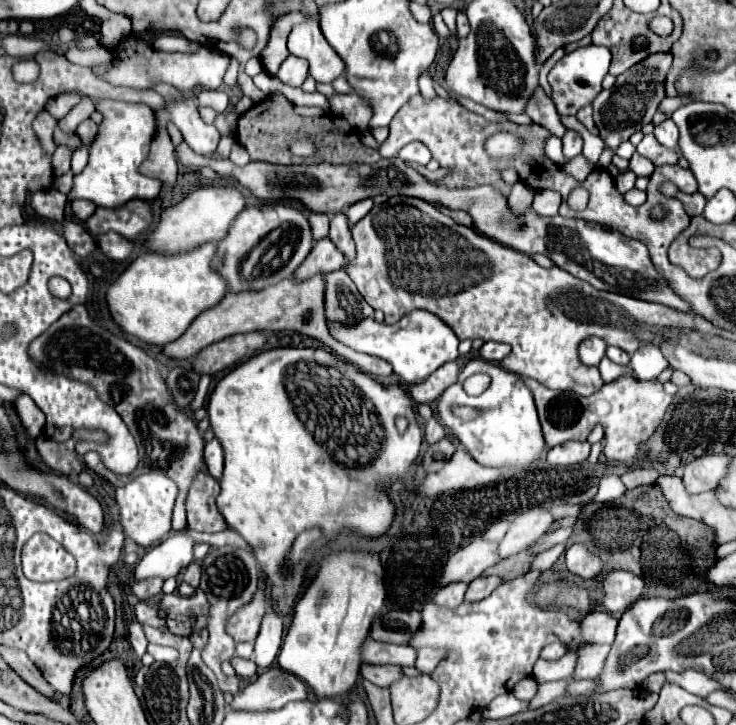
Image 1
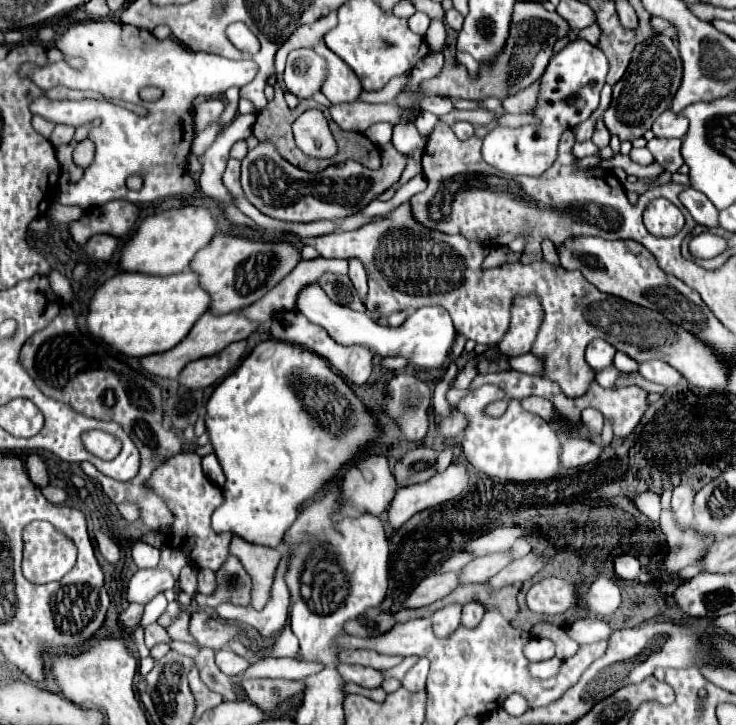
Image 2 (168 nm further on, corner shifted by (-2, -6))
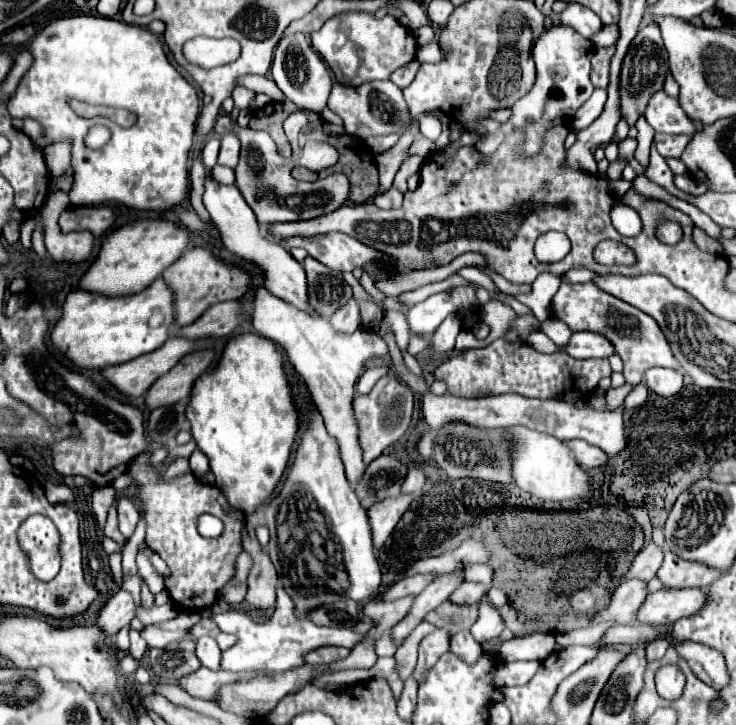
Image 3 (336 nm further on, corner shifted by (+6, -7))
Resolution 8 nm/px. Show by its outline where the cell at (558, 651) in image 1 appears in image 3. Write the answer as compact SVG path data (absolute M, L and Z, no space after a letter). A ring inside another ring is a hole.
M529 635L529 637L515 637L501 643L501 659L503 661L543 661L553 653L553 637L551 635Z

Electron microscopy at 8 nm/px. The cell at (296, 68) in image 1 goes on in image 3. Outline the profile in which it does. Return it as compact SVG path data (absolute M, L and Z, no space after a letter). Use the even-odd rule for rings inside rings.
M295 33L285 37L275 51L275 59L271 65L271 73L273 73L273 81L277 83L277 87L285 93L285 97L289 101L293 101L299 109L303 111L315 111L321 113L323 107L327 105L327 97L331 91L331 71L329 67L323 63L323 59L319 57L319 53L315 53L311 49L311 39L309 35L303 33Z

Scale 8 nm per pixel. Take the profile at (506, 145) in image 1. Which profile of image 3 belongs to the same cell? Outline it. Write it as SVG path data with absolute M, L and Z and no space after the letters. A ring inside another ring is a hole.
M565 25L545 29L545 33L533 45L533 59L537 63L537 81L533 89L511 107L513 111L511 119L505 121L497 133L481 137L475 147L483 155L493 155L509 135L519 133L521 141L515 145L515 157L523 157L523 159L535 157L541 151L545 133L553 129L553 125L569 125L577 109L591 97L595 89L589 79L593 51L595 51L593 43L581 37L575 29L569 29Z

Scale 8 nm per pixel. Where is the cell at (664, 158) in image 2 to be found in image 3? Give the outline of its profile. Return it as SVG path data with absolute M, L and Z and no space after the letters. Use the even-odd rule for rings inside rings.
M655 135L655 149L659 151L661 157L671 159L671 157L679 157L683 153L683 149L687 147L691 135Z

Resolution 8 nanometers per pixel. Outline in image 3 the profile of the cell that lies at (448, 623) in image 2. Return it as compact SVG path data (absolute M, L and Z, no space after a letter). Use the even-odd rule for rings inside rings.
M435 629L433 633L425 635L419 643L419 661L417 661L417 669L413 673L413 677L421 683L423 681L423 673L427 669L433 667L433 663L445 653L449 651L449 633L445 633L445 629Z

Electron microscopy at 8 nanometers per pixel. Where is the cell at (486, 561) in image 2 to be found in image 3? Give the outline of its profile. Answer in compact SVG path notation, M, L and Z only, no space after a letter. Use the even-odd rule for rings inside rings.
M459 569L455 573L449 573L449 575L441 575L437 577L433 583L427 585L427 589L423 589L417 597L415 597L415 603L409 611L409 615L399 621L395 627L393 627L393 639L397 643L401 643L419 623L421 619L433 611L435 607L439 607L443 601L449 599L449 595L461 585L465 583L465 569Z

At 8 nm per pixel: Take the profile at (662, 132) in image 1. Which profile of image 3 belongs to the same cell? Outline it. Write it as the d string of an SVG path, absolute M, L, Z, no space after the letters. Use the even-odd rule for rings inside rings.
M665 91L655 93L651 97L645 111L645 119L657 133L693 135L693 121L685 115L685 111L675 99L665 95Z

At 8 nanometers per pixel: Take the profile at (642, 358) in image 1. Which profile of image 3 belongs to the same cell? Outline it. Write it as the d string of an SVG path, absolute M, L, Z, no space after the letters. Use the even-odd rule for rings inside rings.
M651 367L645 371L645 385L649 387L649 391L653 391L661 397L671 397L681 391L683 375L677 373L675 369Z

